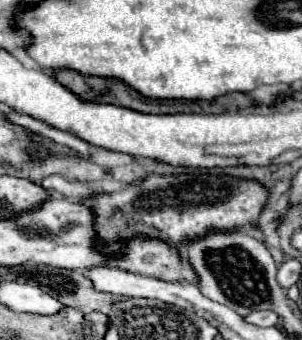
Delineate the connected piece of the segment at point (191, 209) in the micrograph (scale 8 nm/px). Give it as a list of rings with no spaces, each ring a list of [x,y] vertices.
[[[148,174],[138,182],[128,184],[122,190],[114,192],[100,192],[98,196],[90,196],[90,210],[94,214],[94,234],[96,234],[96,248],[108,260],[118,260],[124,256],[124,248],[134,238],[154,238],[166,240],[166,244],[174,244],[180,250],[182,244],[190,244],[190,240],[198,240],[202,236],[210,236],[214,232],[238,232],[244,226],[258,228],[258,218],[266,208],[266,200],[270,192],[266,192],[264,184],[258,180],[248,178],[234,178],[228,174]]]

